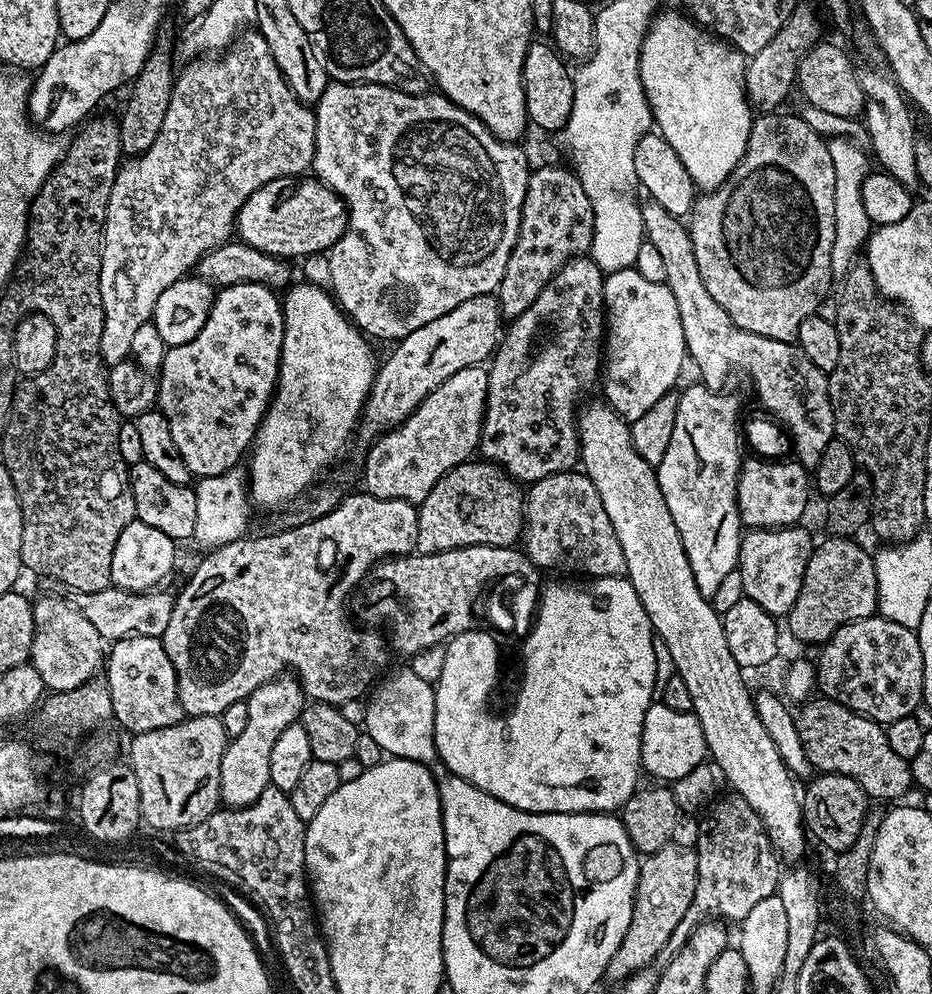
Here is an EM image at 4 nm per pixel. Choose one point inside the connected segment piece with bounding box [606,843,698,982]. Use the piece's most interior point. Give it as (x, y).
(667, 879)

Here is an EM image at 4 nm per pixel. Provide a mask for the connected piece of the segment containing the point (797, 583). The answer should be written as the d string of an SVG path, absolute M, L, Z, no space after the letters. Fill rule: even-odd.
M802 527L754 528L740 538L738 570L742 574L744 595L775 618L787 617L794 602L798 602L798 594L802 594L802 578L806 578L806 566L814 547L811 534Z

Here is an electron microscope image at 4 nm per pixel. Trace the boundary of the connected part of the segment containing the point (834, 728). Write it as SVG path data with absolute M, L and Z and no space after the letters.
M828 697L805 701L795 713L795 725L807 760L815 771L838 773L854 778L867 795L876 801L896 800L913 791L911 763L895 754L886 738L885 727L876 720L850 711Z

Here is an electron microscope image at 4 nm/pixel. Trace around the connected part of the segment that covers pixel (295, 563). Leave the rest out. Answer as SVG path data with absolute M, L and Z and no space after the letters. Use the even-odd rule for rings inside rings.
M360 490L357 496L345 495L338 507L325 516L318 516L315 520L307 520L295 528L284 528L280 532L272 532L269 536L256 536L242 540L231 541L220 547L213 548L207 553L208 557L197 566L188 580L188 585L181 590L180 596L175 597L170 614L170 626L166 626L164 635L164 649L170 654L170 662L174 662L176 681L178 682L178 698L182 702L185 717L190 716L218 716L223 717L227 708L234 706L239 700L247 701L248 695L258 686L275 680L285 670L291 670L298 677L305 697L318 704L335 704L337 706L360 700L373 687L374 681L385 671L384 663L388 660L389 645L376 632L367 632L366 629L356 629L348 621L344 613L344 603L348 595L367 577L372 565L387 560L393 556L406 556L415 549L418 538L418 508L417 505L405 500L391 500L369 496L367 491Z

